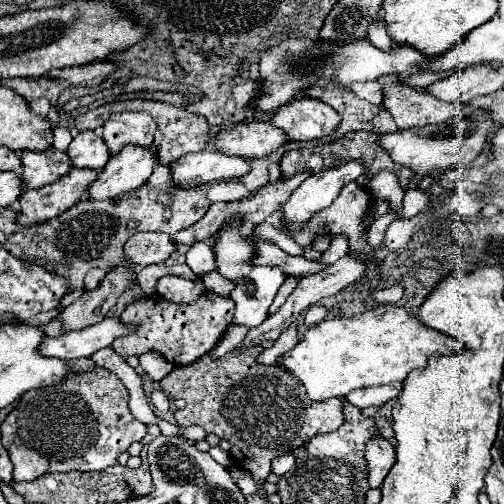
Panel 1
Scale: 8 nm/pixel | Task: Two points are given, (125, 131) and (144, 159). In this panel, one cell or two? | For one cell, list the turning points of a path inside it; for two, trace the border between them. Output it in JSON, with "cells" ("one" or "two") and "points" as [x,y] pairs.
{"cells":"two","points":[[113,155],[118,154],[118,152],[122,151],[122,148],[130,144],[141,146],[142,148],[151,148]]}

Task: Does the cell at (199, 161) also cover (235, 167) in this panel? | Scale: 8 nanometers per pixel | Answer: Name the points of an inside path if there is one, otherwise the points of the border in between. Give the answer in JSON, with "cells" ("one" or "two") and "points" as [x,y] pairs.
{"cells":"one","points":[[217,159]]}

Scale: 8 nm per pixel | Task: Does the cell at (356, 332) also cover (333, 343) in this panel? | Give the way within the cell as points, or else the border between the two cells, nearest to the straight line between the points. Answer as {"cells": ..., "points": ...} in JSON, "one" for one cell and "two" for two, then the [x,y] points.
{"cells":"one","points":[[345,340]]}

